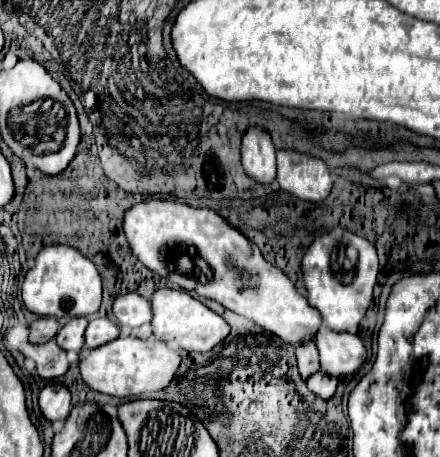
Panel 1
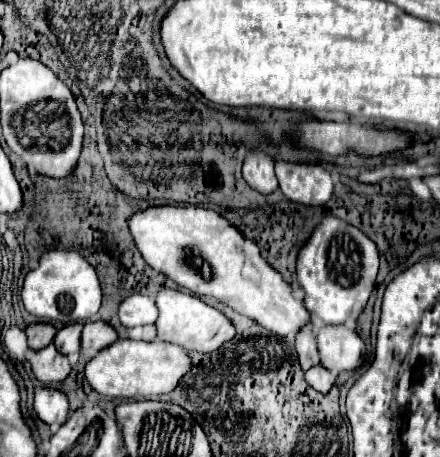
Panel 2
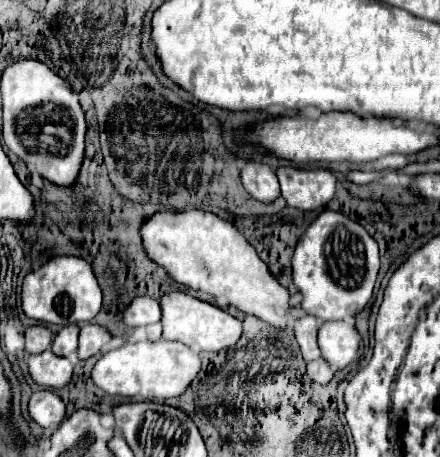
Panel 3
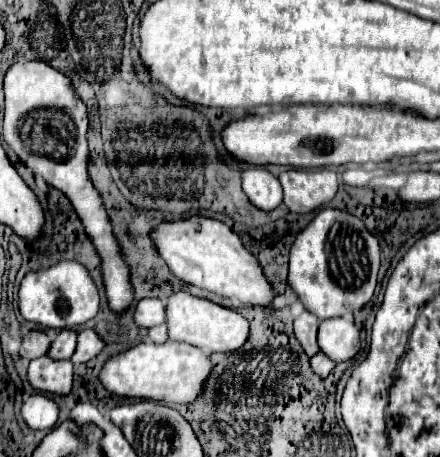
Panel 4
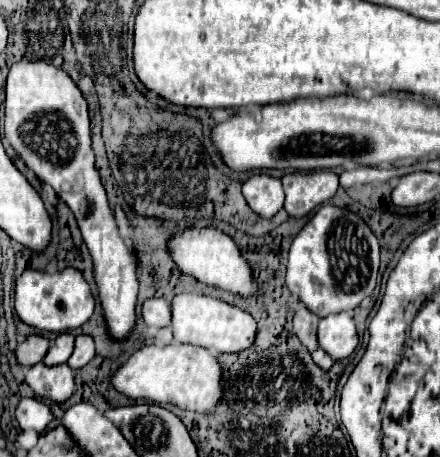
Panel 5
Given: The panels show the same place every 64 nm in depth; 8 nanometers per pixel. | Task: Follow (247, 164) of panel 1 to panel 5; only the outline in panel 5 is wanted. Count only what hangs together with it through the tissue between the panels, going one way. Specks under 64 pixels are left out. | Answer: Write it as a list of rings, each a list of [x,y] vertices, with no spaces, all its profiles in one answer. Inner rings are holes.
[[[264,172],[250,174],[242,184],[242,194],[250,208],[264,218],[272,218],[284,204],[284,190],[280,180]]]

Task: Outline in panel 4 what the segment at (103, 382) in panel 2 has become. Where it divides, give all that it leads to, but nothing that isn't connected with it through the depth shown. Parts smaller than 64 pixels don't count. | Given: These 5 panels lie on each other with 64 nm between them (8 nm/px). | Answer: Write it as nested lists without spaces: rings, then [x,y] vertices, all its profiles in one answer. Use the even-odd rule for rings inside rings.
[[[168,340],[164,344],[138,344],[116,356],[110,356],[100,370],[98,380],[108,392],[118,396],[188,404],[200,394],[210,368],[208,356],[200,348]]]

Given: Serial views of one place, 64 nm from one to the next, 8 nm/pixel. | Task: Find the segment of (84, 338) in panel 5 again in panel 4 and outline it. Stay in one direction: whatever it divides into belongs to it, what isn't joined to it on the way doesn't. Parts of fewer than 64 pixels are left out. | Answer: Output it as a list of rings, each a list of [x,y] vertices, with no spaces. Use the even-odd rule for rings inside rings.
[[[82,330],[78,332],[78,346],[76,346],[76,352],[74,356],[70,358],[74,364],[82,364],[82,362],[88,362],[90,358],[94,358],[102,348],[106,346],[106,342],[100,338],[100,334],[96,330]]]

